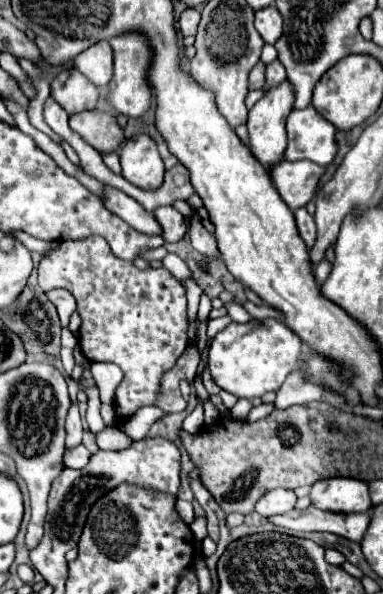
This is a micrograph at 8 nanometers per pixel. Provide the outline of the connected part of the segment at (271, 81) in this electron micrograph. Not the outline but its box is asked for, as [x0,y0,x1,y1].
[263,60,287,92]

